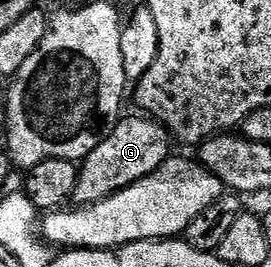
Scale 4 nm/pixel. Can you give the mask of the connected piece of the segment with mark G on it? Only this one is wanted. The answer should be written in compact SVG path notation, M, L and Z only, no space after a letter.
M137 116L138 118L123 117L119 121L118 127L107 136L99 146L89 154L87 158L82 159L78 171L78 183L73 201L78 204L93 204L136 184L136 180L144 180L152 172L156 172L166 163L167 158L171 157L170 142L172 135L161 122L149 116Z

